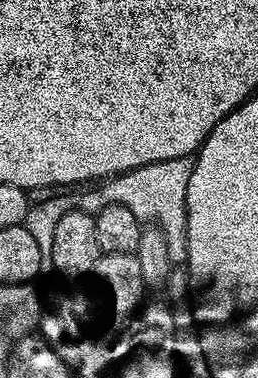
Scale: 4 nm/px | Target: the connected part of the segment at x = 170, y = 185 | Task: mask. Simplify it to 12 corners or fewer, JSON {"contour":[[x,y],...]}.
{"contour":[[189,157],[112,176],[78,199],[34,202],[25,223],[48,253],[59,217],[125,203],[160,226],[170,264],[187,257]]}

